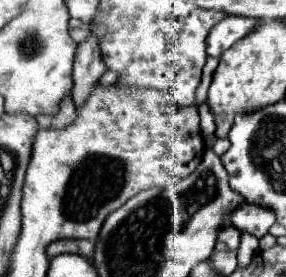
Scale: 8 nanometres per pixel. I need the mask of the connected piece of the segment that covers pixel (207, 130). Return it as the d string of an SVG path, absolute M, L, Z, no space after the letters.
M202 104L202 106L198 108L198 112L200 112L200 130L202 130L202 136L210 136L210 134L214 134L216 126L214 126L212 114L208 112L208 106Z

